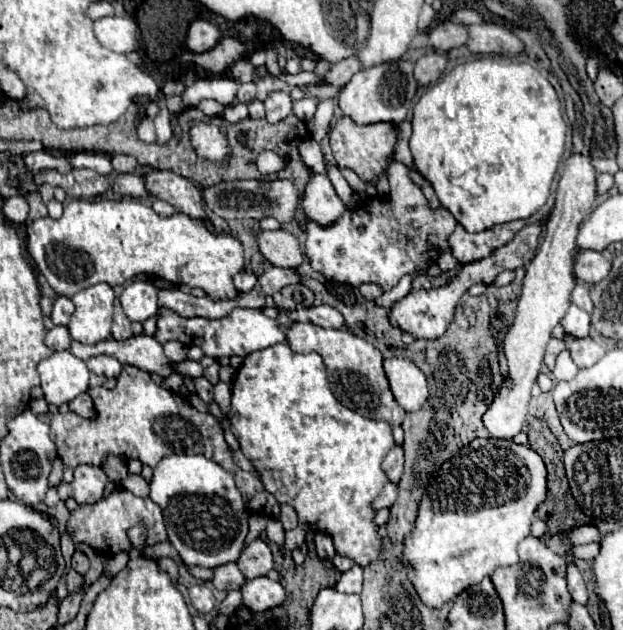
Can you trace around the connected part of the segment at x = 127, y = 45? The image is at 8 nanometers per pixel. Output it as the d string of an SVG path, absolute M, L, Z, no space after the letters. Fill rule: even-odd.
M99 18L93 22L93 32L105 48L119 54L129 54L139 46L139 32L133 18Z

